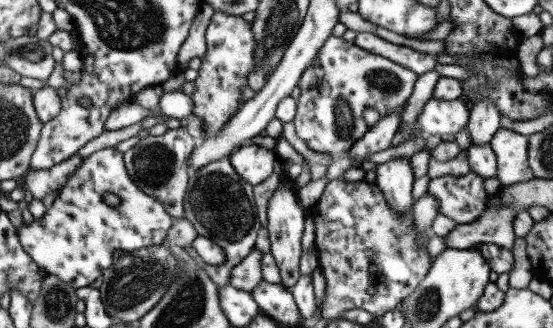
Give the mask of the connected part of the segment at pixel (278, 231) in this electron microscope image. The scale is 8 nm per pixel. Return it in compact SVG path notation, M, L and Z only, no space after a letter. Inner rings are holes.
M287 177L280 178L278 187L274 189L274 193L270 195L267 201L266 229L269 237L269 253L274 259L274 263L278 266L279 284L287 290L292 287L299 278L298 263L301 253L301 235L303 232L303 219L305 218L305 210L301 209L301 205L295 194L293 183Z

